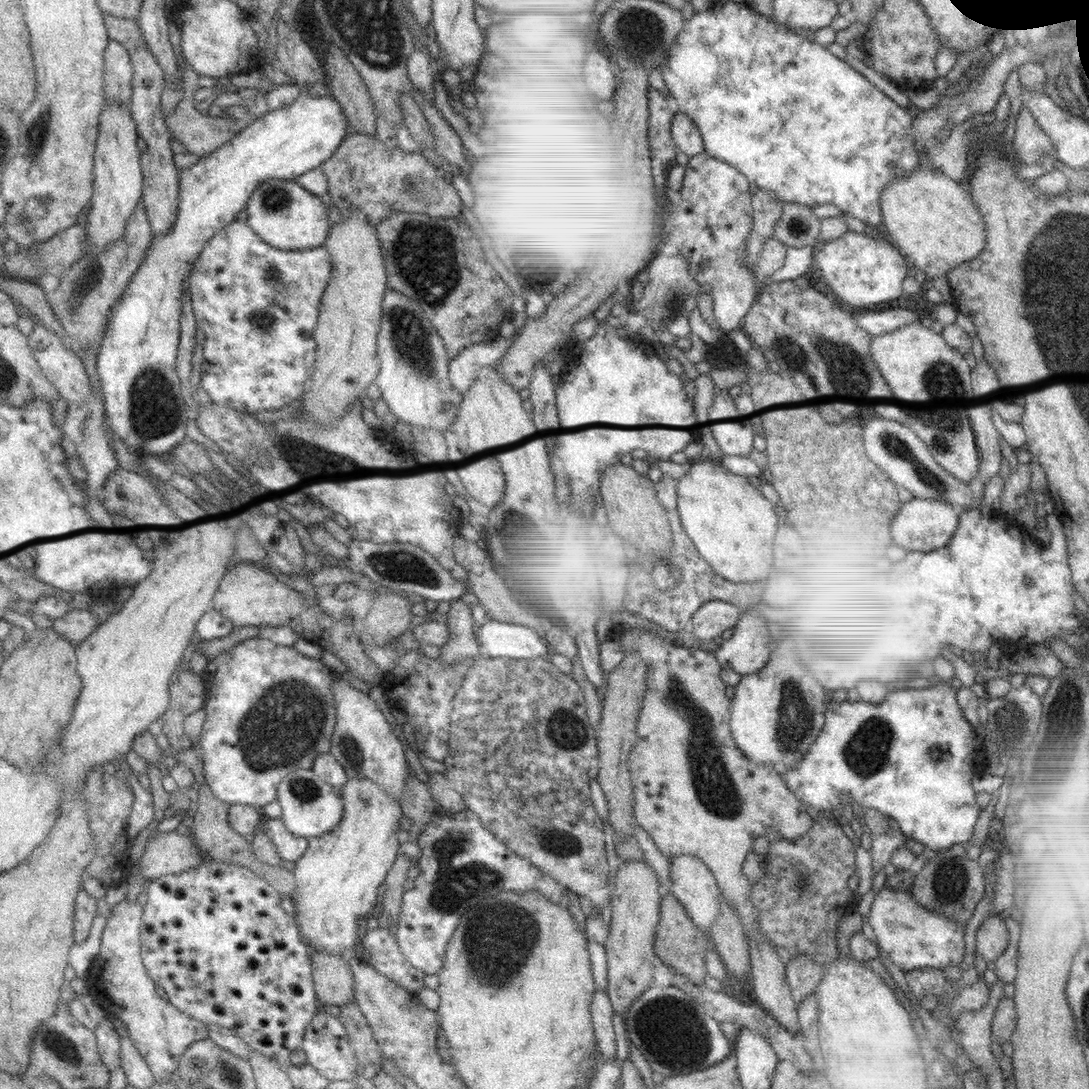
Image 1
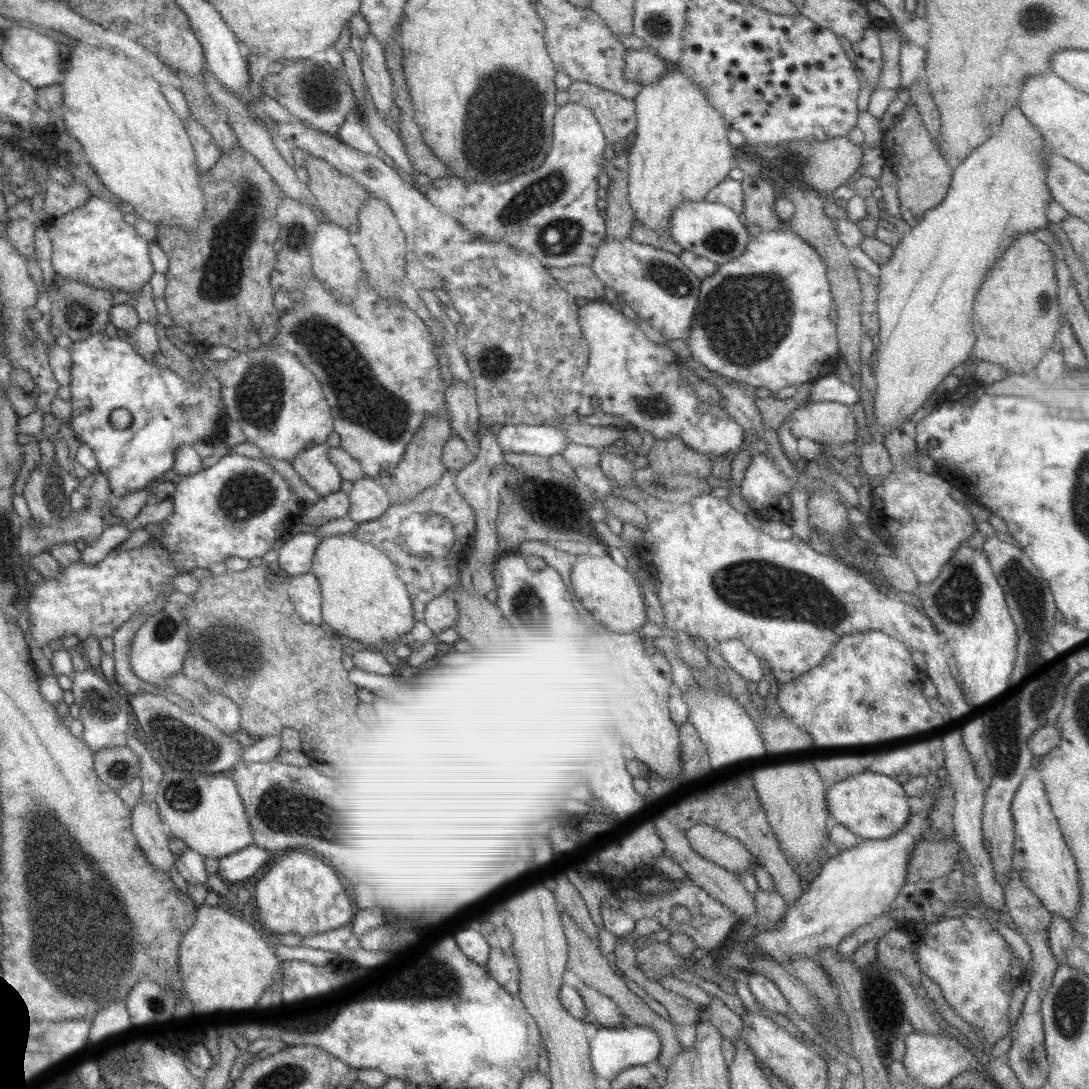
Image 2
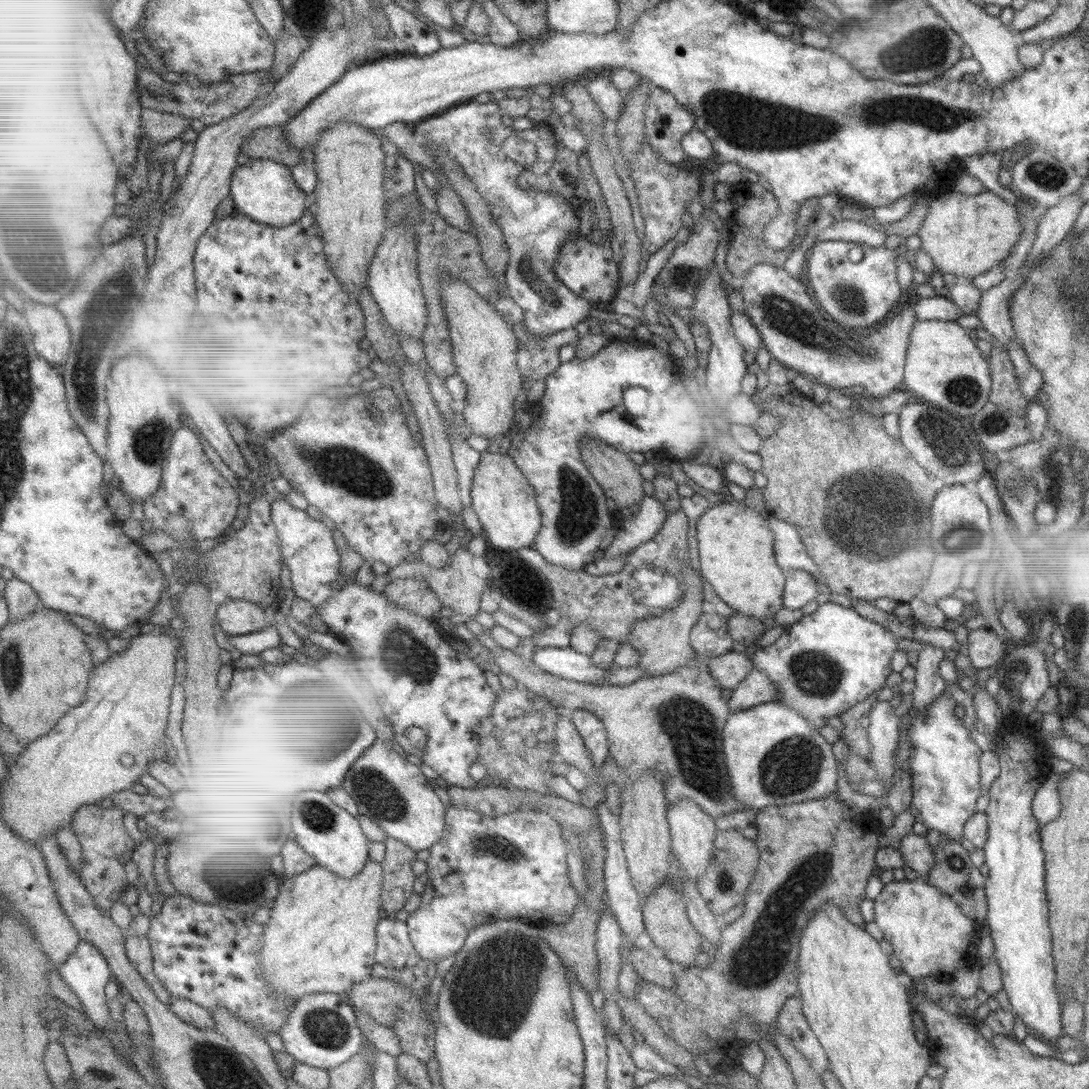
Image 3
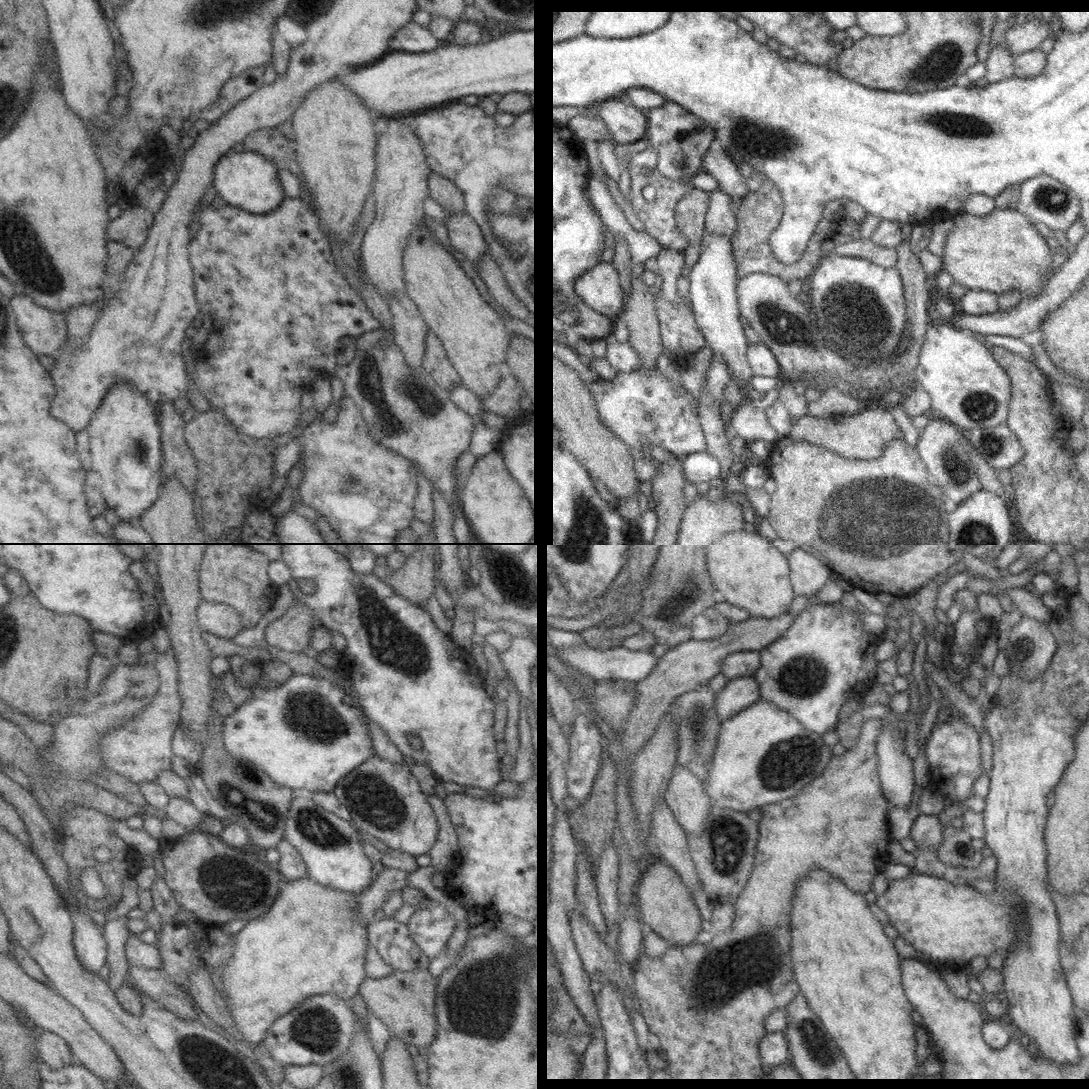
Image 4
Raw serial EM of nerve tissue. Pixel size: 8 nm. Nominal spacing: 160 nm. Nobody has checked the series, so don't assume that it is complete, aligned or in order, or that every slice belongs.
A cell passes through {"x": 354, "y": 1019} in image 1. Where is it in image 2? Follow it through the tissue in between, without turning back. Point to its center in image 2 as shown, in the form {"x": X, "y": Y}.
{"x": 614, "y": 2}

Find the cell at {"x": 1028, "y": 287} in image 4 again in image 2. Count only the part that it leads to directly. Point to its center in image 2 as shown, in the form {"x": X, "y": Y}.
{"x": 224, "y": 962}

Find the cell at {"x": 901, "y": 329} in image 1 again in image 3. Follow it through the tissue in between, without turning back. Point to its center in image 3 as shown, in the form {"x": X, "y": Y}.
{"x": 942, "y": 365}

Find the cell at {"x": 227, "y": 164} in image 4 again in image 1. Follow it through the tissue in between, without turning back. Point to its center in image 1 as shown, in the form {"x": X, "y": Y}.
{"x": 280, "y": 211}

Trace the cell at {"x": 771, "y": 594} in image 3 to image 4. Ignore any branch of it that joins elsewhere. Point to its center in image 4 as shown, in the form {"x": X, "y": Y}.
{"x": 743, "y": 565}

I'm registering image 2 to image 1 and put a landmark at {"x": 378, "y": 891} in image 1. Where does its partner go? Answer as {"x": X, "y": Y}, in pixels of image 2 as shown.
{"x": 634, "y": 167}

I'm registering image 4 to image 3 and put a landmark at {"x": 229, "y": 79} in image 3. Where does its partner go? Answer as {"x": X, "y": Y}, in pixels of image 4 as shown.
{"x": 218, "y": 77}

